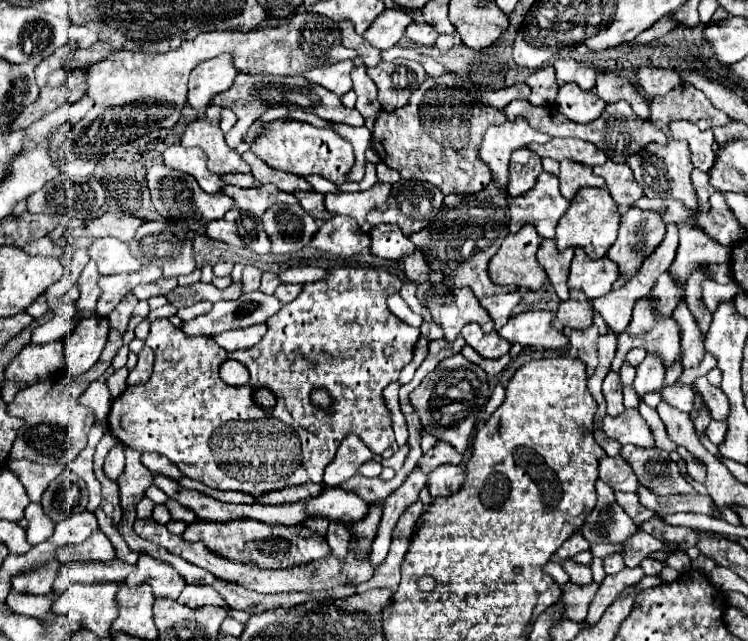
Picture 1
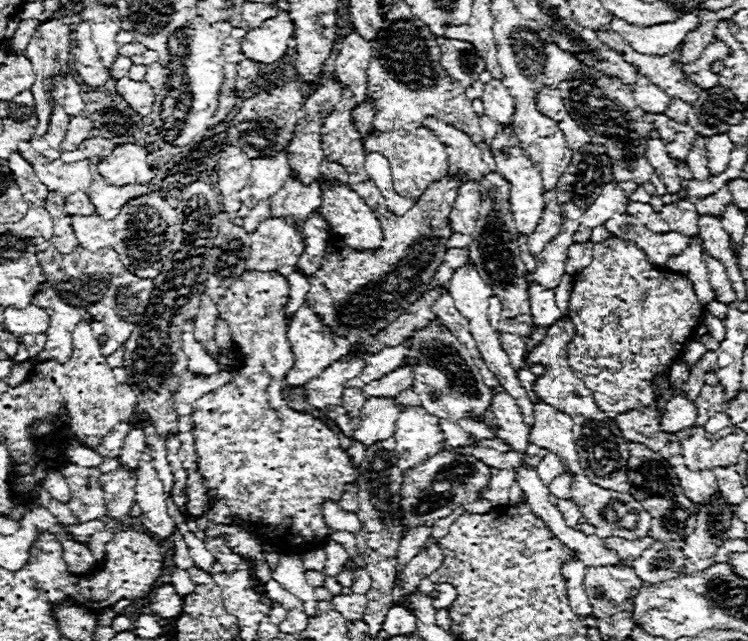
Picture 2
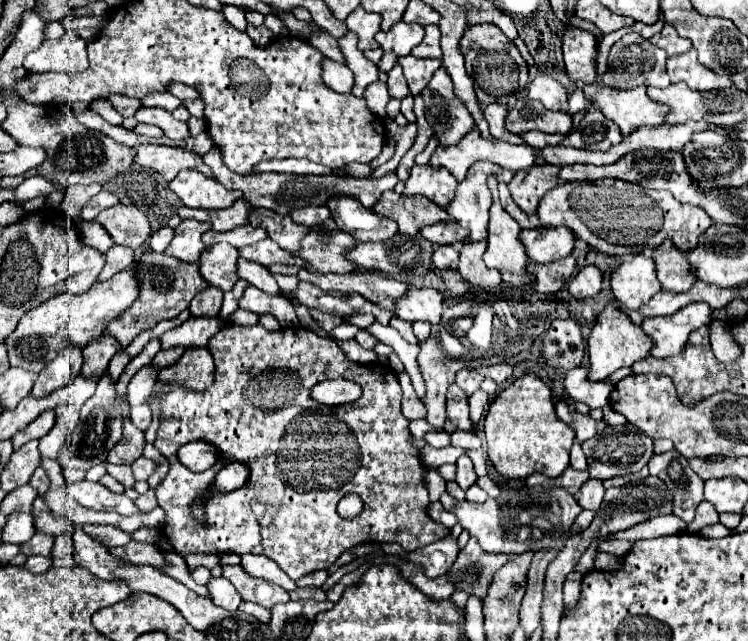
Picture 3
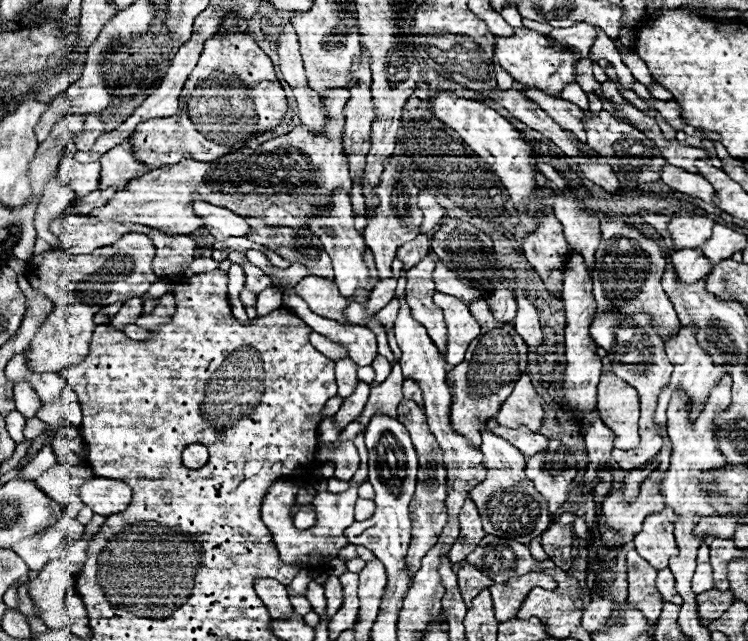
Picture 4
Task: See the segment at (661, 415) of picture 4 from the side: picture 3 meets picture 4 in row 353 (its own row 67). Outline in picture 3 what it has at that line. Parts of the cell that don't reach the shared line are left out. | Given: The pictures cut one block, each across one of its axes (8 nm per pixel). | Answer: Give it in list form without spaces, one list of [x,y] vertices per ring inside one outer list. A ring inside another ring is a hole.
[[[692,48],[686,54],[678,54],[668,58],[666,62],[666,72],[670,76],[670,82],[686,82],[692,90],[724,90],[730,88],[732,82],[724,74],[714,74],[696,60],[696,50]]]

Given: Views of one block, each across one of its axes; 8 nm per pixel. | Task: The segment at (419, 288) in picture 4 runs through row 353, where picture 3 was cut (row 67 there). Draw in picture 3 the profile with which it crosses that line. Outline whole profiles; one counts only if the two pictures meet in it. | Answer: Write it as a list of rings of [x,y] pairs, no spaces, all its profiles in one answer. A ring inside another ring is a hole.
[[[444,66],[436,70],[430,84],[422,92],[426,104],[426,120],[442,146],[456,144],[474,128],[474,118],[466,106],[454,96],[452,80]]]

